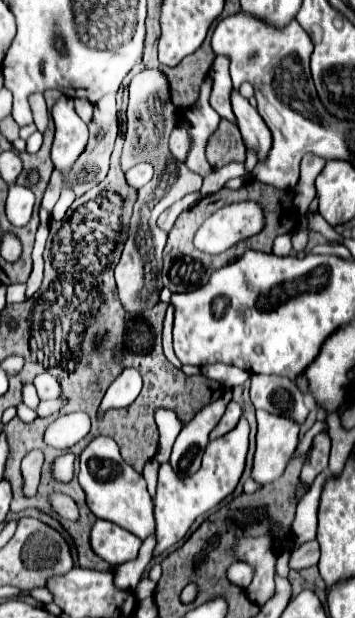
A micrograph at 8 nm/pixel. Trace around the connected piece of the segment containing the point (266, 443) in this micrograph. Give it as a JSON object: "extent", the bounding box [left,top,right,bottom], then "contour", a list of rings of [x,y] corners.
{"extent":[252,411,300,485],"contour":[[[256,411],[258,419],[258,435],[256,435],[256,455],[254,455],[254,467],[252,477],[266,485],[278,479],[288,461],[292,459],[292,453],[298,445],[298,433],[300,425],[292,419],[272,415],[268,411]]]}

